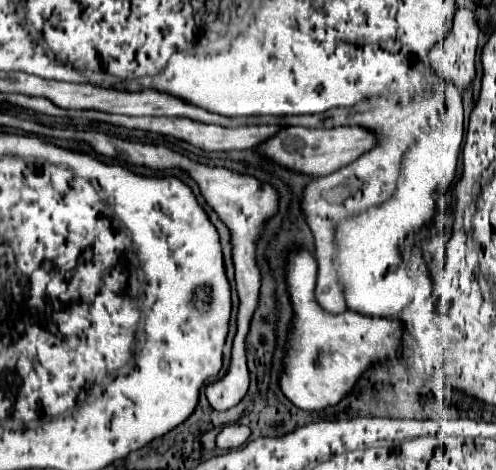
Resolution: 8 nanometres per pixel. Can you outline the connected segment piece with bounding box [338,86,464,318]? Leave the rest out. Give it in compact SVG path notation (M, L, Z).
M444 86L444 92L446 110L434 132L418 138L418 142L406 152L398 192L394 192L386 204L372 208L370 212L362 212L362 216L354 216L354 220L344 220L344 224L338 224L338 274L346 304L354 312L394 318L412 302L418 283L423 283L423 288L431 292L432 282L428 270L421 266L419 279L414 278L414 270L404 258L402 242L406 236L434 224L440 206L438 192L448 192L456 180L458 156L464 140L462 98L456 88Z

